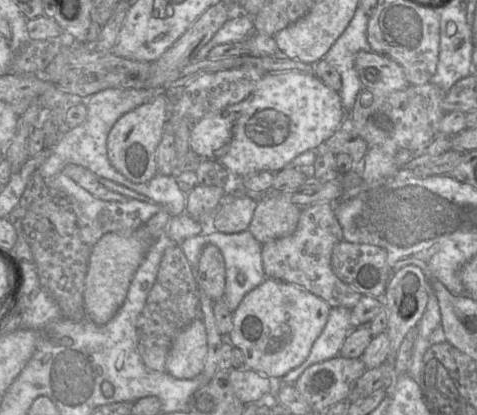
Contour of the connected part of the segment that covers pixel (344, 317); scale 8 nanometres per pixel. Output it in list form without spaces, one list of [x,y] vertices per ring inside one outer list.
[[[332,307],[324,329],[315,340],[306,360],[286,373],[284,383],[294,384],[297,378],[309,366],[332,359],[340,354],[346,337],[352,331],[350,324],[351,309],[346,307]]]

